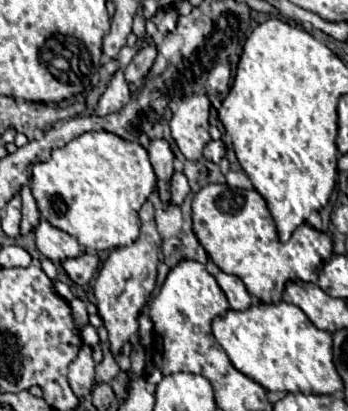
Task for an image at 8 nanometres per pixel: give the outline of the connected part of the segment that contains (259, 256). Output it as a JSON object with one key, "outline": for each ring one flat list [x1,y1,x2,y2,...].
{"outline":[[220,183,202,187,192,201,192,227,208,257,224,273,240,277,248,293,262,303,282,301,284,287,290,279,316,283,320,265,326,265,332,257,330,235,312,229,310,225,300,225,290,241,280,243,272,215,262,195,254,189,230,189]]}

